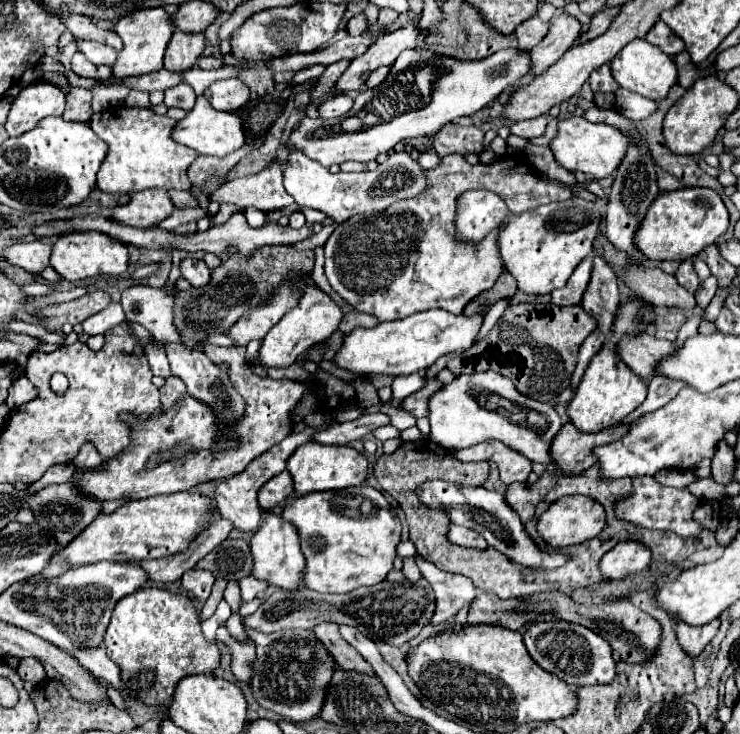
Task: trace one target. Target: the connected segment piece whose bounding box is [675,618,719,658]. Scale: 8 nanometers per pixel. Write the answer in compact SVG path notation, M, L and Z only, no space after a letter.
M715 618L713 622L705 624L705 626L699 626L697 630L693 630L691 626L677 626L677 640L679 640L679 646L683 648L685 654L689 654L691 658L697 658L703 648L711 642L711 638L717 634L719 630L719 618Z

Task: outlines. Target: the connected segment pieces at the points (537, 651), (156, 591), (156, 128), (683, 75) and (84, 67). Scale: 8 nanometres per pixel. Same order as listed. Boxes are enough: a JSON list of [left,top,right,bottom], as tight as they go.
[[523,620,615,690],[105,586,219,704],[87,106,197,194],[673,50,707,88],[73,52,109,80]]

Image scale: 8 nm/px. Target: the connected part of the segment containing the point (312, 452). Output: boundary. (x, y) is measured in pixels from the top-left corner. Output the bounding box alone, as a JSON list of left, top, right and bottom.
[287,442,367,494]

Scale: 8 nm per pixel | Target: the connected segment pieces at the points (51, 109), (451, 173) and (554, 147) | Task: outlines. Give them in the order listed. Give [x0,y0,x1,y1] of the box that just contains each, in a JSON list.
[[5,82,65,136],[327,154,573,322],[549,114,629,180]]

